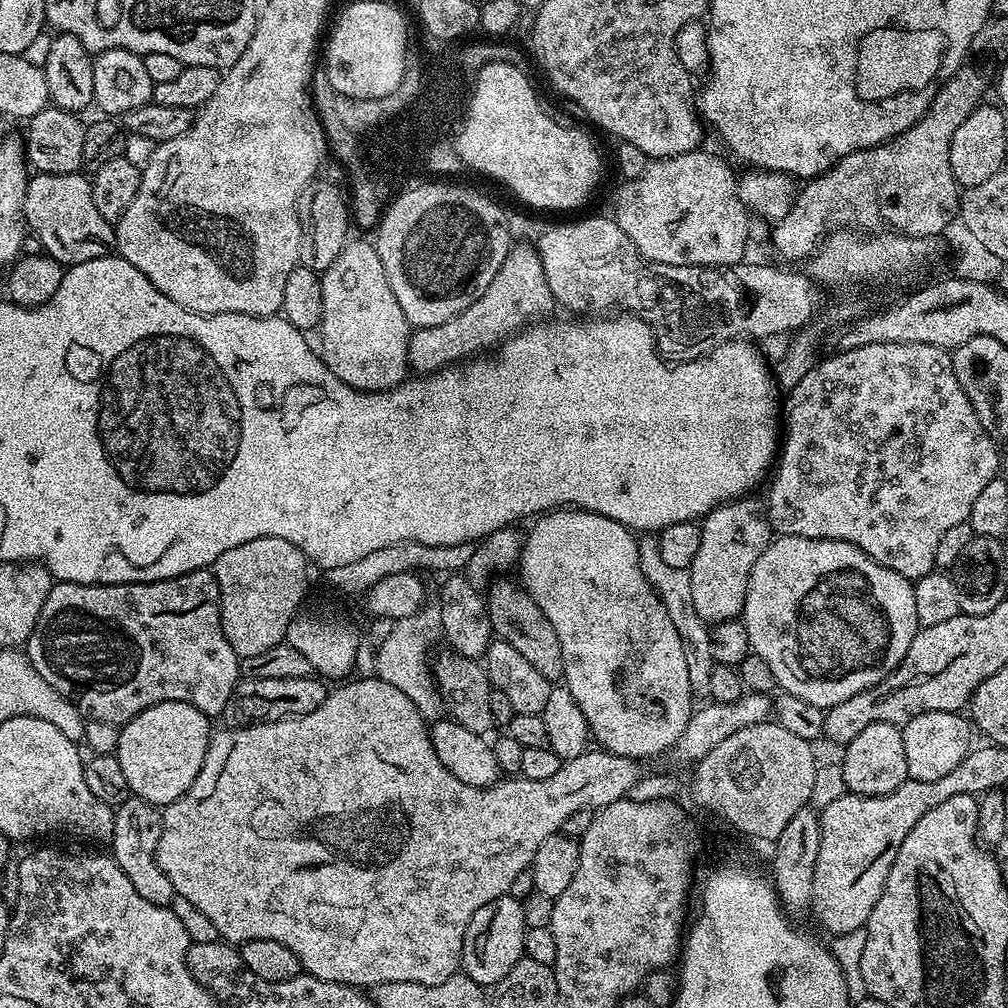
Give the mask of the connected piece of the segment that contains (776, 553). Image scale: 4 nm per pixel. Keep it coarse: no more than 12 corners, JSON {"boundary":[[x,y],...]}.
{"boundary":[[776,536],[748,646],[827,710],[917,631],[913,581],[841,540]]}

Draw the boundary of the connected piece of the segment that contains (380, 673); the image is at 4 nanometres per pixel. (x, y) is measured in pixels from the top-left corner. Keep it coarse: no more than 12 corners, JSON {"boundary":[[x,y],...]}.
{"boundary":[[440,605],[396,621],[378,645],[375,675],[402,690],[425,720],[442,716],[428,651]]}

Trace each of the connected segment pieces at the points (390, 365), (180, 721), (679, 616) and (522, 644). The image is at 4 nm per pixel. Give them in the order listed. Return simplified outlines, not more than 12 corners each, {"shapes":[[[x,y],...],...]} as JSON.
{"shapes":[[[375,243],[320,278],[326,367],[383,390],[410,372],[410,325]],[[186,702],[121,727],[114,753],[129,793],[182,798],[214,731]],[[655,535],[638,543],[642,574],[682,638],[693,693],[717,663],[709,625],[694,610],[688,569],[662,558]],[[519,583],[487,589],[493,633],[549,682],[564,674],[550,618]]]}

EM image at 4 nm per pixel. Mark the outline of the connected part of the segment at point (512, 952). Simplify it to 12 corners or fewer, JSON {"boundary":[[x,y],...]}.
{"boundary":[[521,901],[486,902],[470,918],[463,975],[494,986],[524,956]]}

